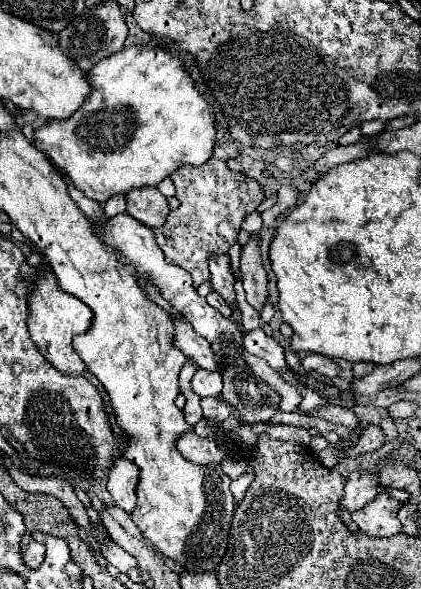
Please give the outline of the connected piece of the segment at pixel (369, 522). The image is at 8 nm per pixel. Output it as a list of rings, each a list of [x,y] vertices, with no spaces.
[[[381,490],[379,496],[367,504],[359,514],[353,514],[351,520],[371,538],[381,536],[393,536],[401,532],[401,522],[397,518],[397,512],[401,508],[401,502],[393,498],[387,490]]]

